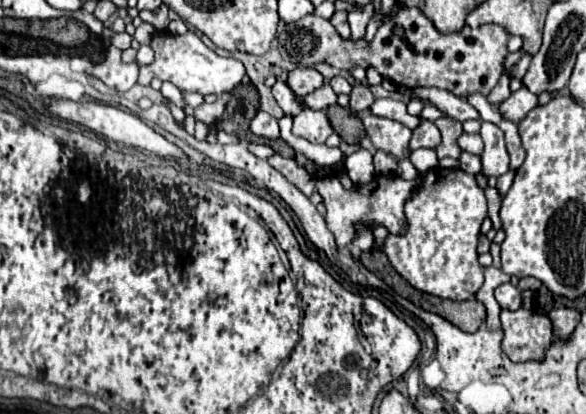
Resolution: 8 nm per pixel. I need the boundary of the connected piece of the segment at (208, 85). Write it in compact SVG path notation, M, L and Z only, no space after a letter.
M157 32L151 38L149 44L155 52L155 62L151 66L141 66L139 74L139 84L149 84L153 76L161 80L173 82L179 90L189 90L189 92L199 92L199 94L223 94L231 92L237 84L241 84L245 76L245 66L243 62L235 58L223 58L217 56L213 50L209 50L203 40L195 32L185 32L183 36L175 36L171 32Z

